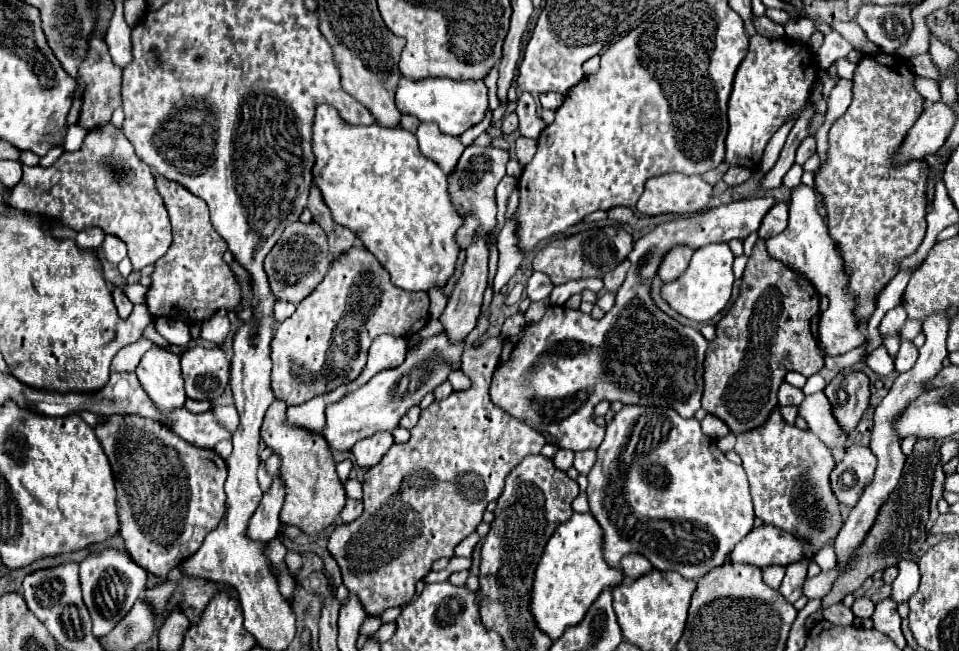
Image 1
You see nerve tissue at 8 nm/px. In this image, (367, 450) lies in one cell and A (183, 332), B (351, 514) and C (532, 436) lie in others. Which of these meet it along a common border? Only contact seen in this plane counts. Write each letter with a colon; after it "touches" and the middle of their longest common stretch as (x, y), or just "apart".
A: apart
B: apart
C: touches (381, 458)

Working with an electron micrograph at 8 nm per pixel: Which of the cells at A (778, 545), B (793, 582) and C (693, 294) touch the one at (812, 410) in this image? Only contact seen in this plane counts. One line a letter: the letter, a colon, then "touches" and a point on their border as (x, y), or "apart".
A: apart
B: touches (819, 438)
C: apart

